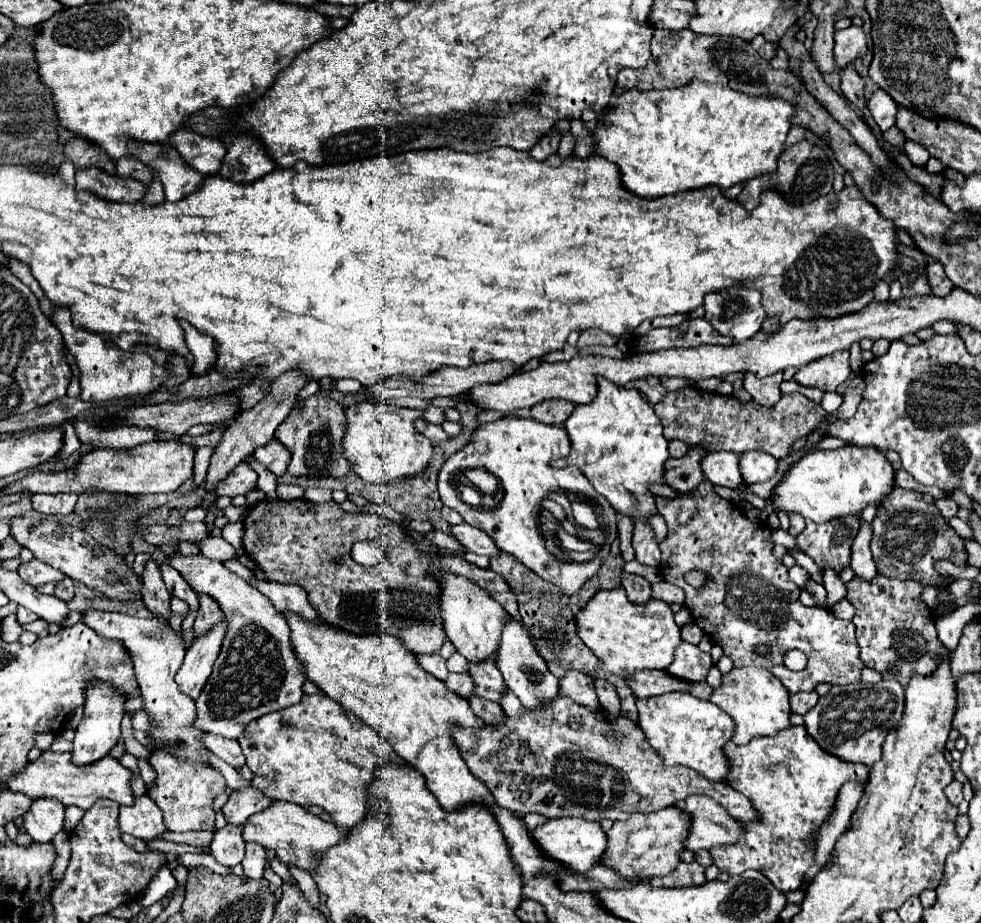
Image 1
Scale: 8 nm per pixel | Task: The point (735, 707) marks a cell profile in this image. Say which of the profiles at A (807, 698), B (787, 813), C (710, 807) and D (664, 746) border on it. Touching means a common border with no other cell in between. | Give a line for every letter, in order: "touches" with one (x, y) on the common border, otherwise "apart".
A: touches (790, 704)
B: touches (761, 736)
C: apart
D: touches (728, 715)

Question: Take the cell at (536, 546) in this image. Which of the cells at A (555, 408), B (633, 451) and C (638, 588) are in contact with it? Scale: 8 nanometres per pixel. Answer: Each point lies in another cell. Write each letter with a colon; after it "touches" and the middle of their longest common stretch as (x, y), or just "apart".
A: touches (542, 422)
B: touches (581, 471)
C: apart

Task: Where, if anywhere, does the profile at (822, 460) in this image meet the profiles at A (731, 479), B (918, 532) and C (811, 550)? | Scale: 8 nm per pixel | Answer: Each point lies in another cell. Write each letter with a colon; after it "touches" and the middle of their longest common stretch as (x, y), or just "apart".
A: apart
B: touches (887, 495)
C: touches (833, 519)

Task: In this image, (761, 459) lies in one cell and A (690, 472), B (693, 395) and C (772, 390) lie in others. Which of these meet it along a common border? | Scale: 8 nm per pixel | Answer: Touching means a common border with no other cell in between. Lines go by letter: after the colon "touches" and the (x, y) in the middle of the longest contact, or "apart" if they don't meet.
A: apart
B: touches (762, 451)
C: apart

